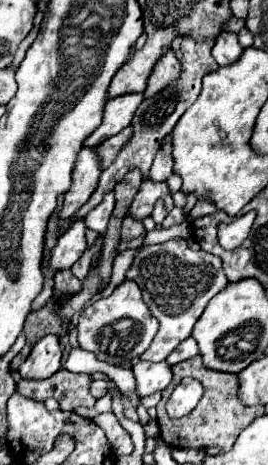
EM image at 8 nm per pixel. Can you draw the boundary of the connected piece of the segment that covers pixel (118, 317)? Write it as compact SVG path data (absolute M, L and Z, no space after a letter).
M130 279L122 281L112 291L112 295L88 305L78 319L80 347L92 351L100 361L108 361L112 365L140 357L150 347L156 333L158 333L158 321L152 317L146 303L142 301L140 287Z

